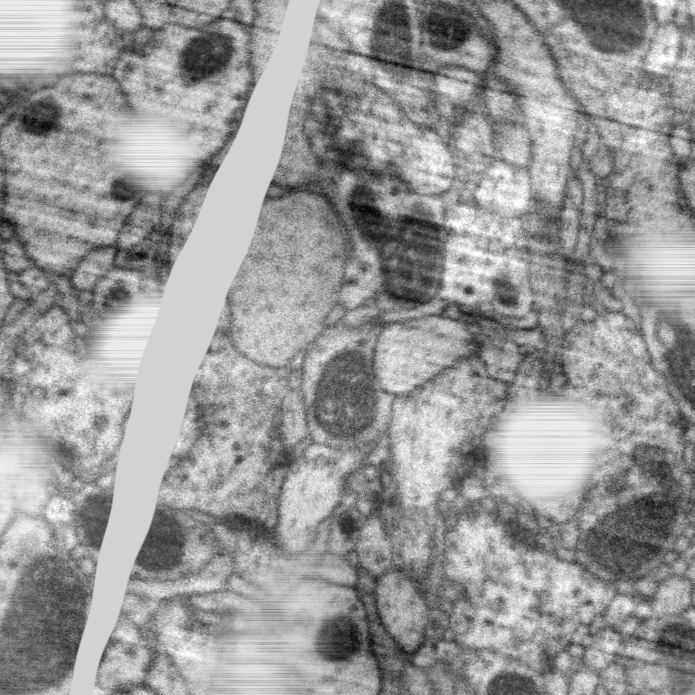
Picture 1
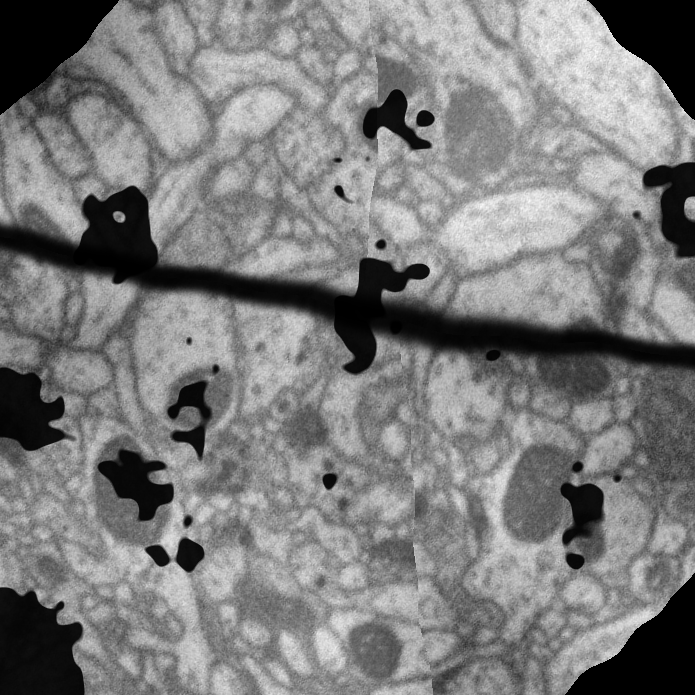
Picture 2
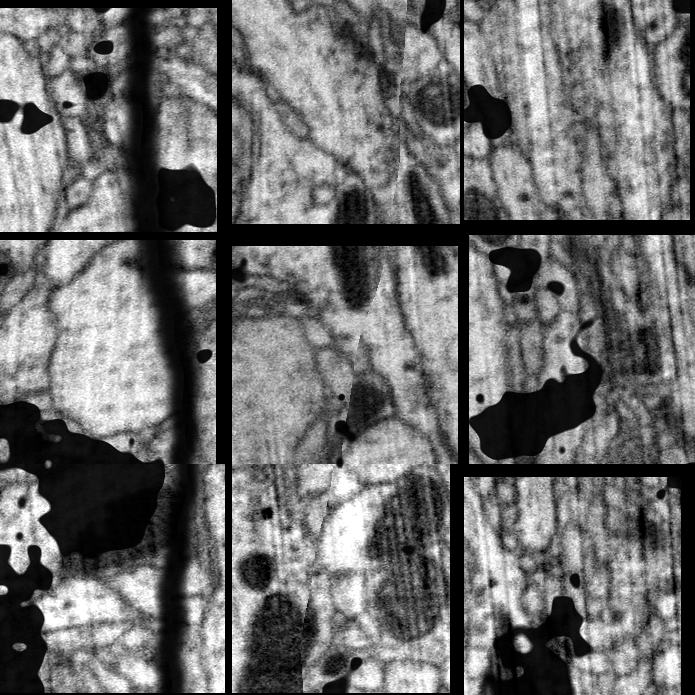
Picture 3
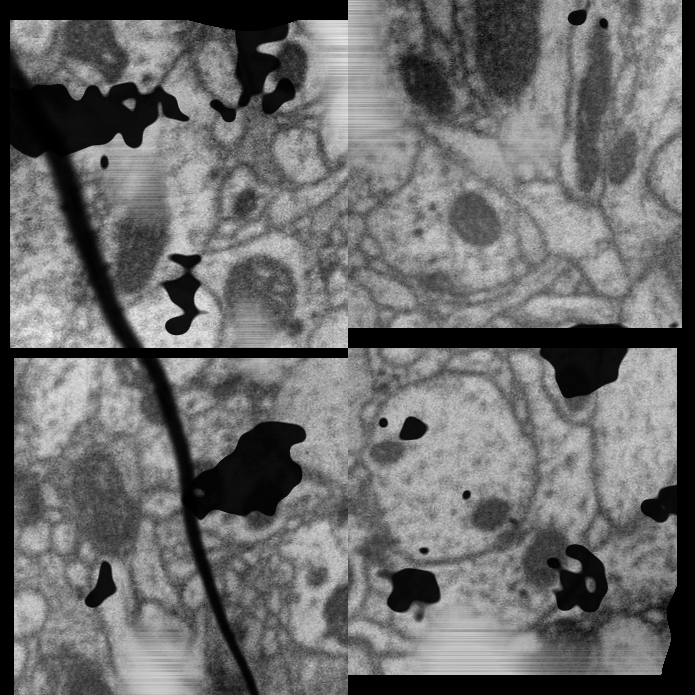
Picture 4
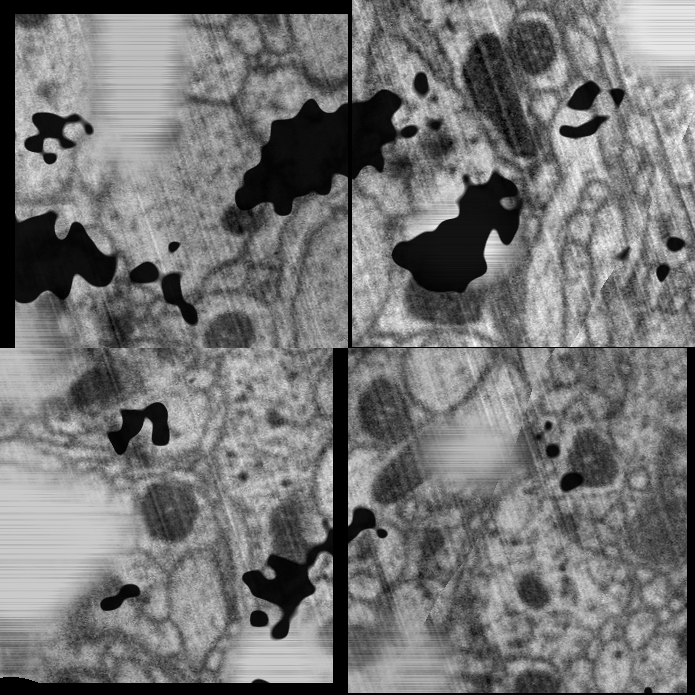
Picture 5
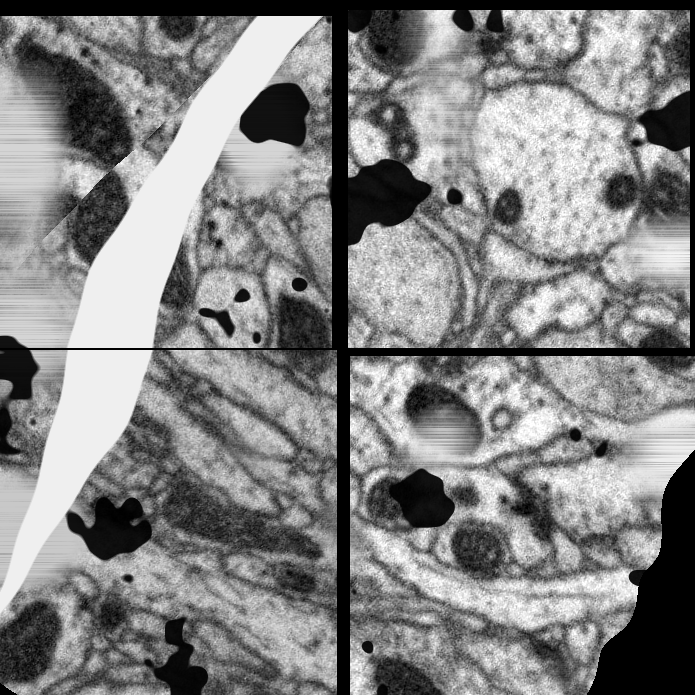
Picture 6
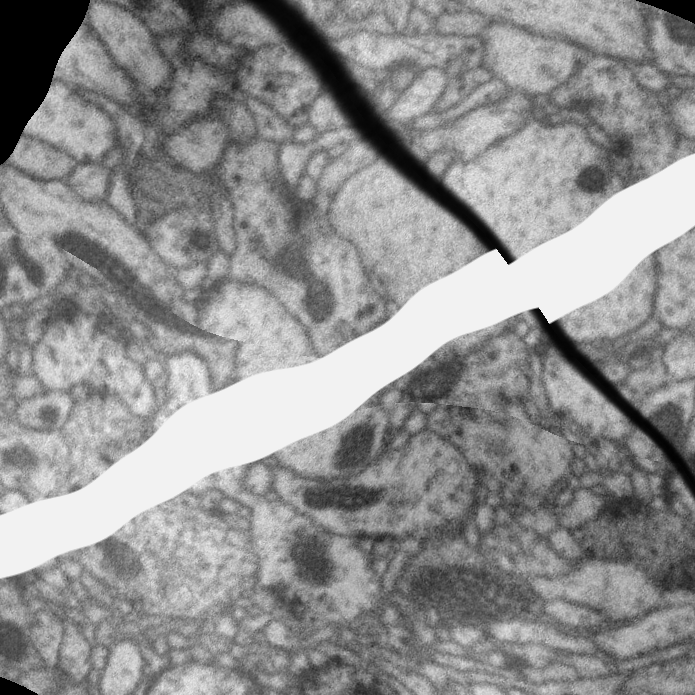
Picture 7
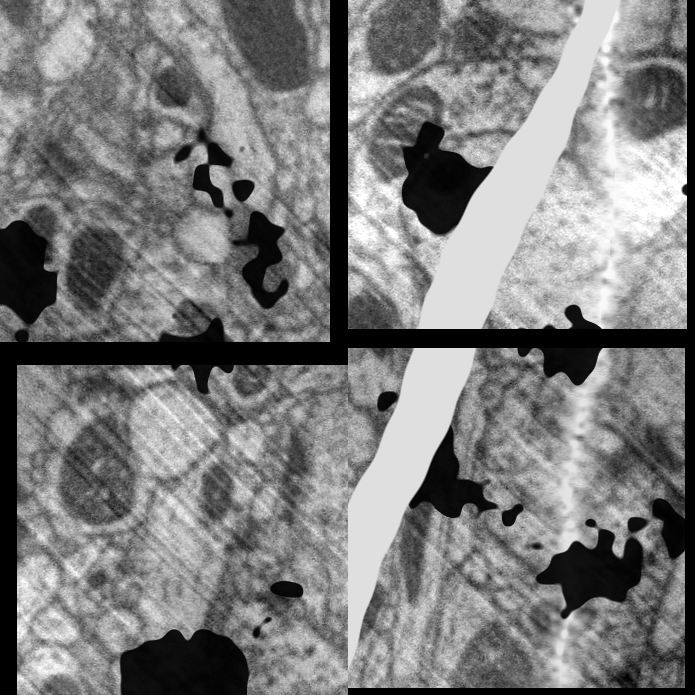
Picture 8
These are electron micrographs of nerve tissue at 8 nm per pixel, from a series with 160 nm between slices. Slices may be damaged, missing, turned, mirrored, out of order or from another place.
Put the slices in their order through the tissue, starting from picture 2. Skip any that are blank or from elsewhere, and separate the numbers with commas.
2, 7, 4, 8, 1, 5, 6, 3

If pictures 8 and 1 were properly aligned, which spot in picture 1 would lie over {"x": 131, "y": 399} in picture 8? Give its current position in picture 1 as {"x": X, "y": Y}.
{"x": 391, "y": 330}

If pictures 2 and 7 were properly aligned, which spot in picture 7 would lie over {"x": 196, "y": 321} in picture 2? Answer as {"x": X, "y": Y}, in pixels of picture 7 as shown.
{"x": 247, "y": 324}

